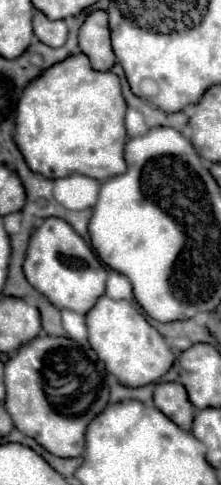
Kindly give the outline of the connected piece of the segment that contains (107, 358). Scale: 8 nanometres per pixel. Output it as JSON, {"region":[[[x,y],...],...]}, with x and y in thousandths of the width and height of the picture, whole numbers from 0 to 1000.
{"region":[[[462,610],[443,627],[425,627],[425,635],[389,647],[389,672],[407,713],[480,751],[480,763],[561,796],[624,800],[688,792],[733,779],[787,746],[787,730],[751,713],[733,689],[670,668],[643,639],[588,619],[507,619]]]}

